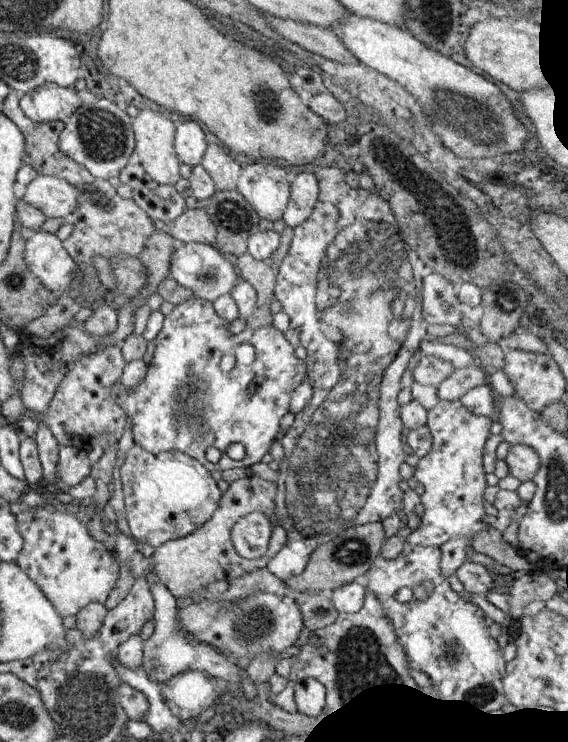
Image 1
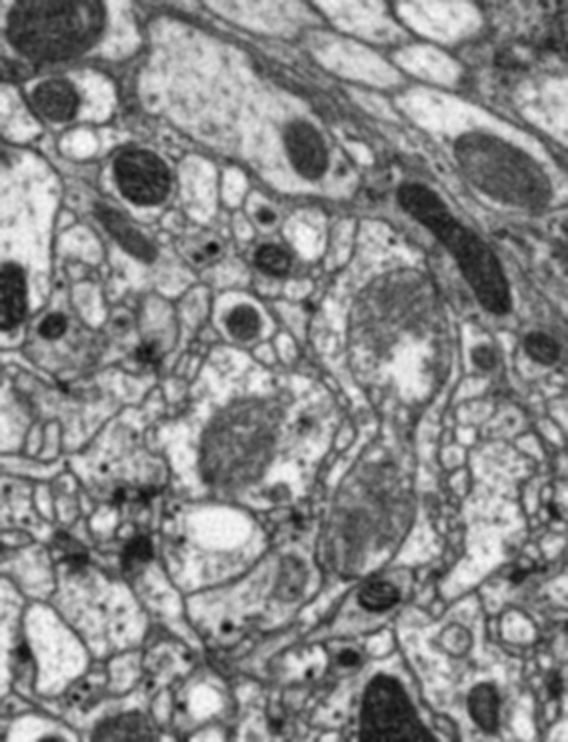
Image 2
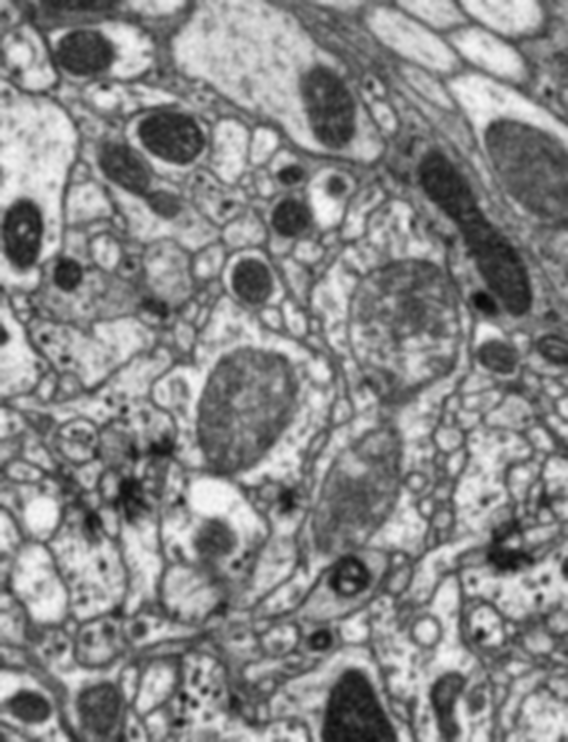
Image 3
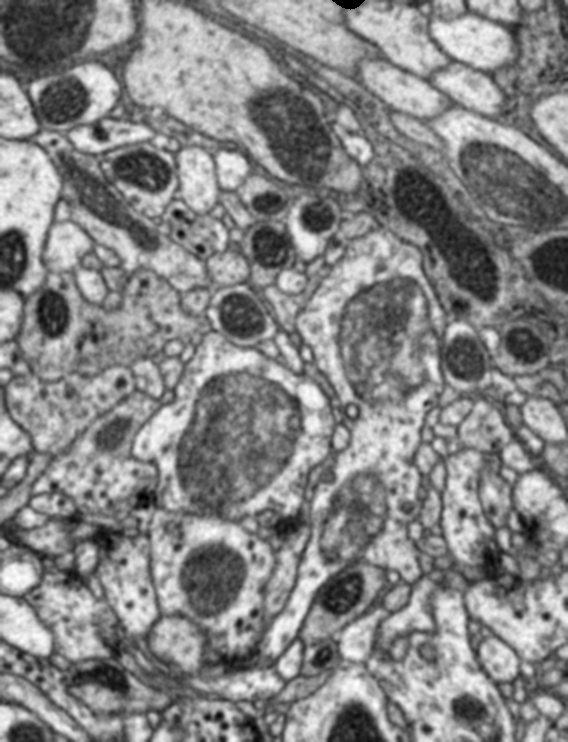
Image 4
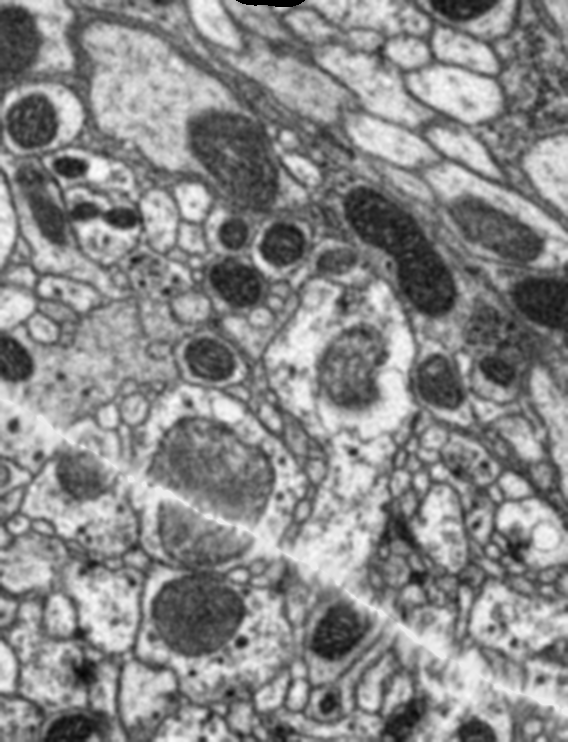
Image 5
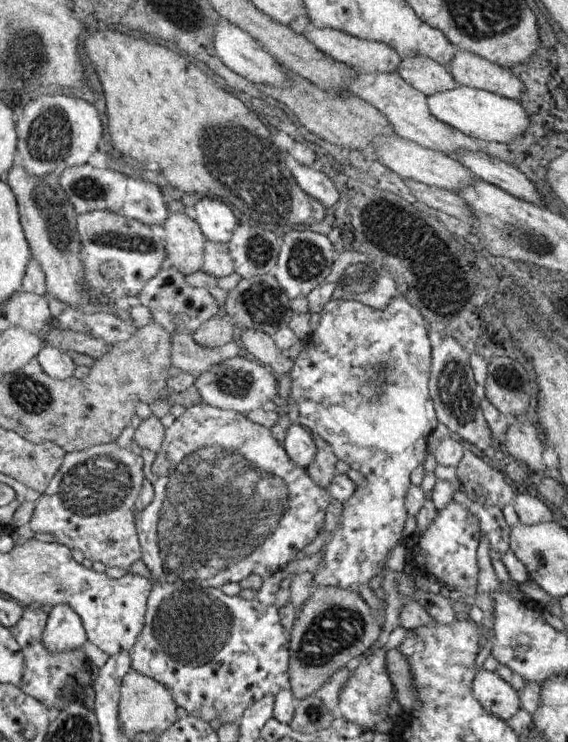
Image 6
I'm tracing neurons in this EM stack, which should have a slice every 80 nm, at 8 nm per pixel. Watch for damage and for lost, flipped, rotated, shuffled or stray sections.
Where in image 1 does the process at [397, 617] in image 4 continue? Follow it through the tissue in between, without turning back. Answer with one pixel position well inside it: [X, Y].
[454, 478]

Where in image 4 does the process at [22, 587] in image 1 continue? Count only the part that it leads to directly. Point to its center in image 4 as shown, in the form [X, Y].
[11, 619]

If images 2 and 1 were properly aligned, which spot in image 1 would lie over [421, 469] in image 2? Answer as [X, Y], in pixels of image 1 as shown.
[382, 425]

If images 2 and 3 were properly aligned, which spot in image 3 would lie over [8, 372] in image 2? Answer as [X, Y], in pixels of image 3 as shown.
[26, 317]

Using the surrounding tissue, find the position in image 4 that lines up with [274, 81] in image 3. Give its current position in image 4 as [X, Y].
[235, 108]

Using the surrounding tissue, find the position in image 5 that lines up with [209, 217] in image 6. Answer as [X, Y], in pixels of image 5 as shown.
[184, 191]

